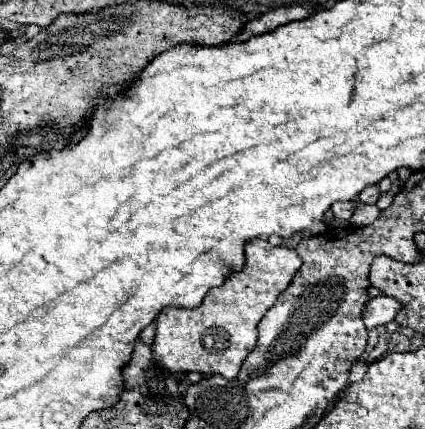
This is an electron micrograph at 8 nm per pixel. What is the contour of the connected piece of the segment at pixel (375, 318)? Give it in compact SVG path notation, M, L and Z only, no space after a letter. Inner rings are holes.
M391 296L371 298L363 310L363 322L369 330L383 326L383 324L389 324L391 320L395 320L395 316L401 308L403 308L401 302L391 298Z

